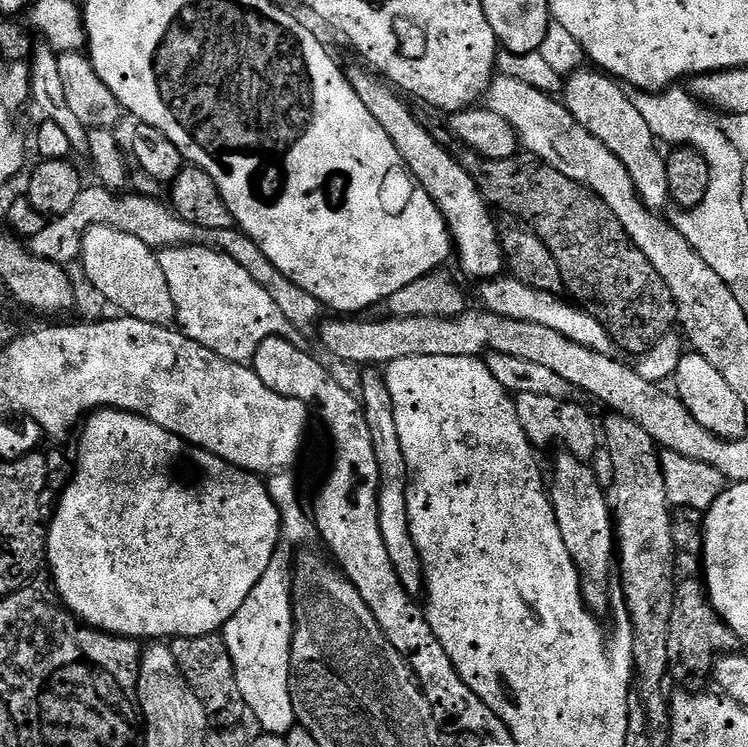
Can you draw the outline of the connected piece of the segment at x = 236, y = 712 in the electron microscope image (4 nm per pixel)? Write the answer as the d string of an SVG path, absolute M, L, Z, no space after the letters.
M223 635L210 636L178 636L171 641L170 647L174 654L174 662L182 670L190 690L202 702L209 721L220 728L234 728L246 716L242 691L238 688L235 677L234 662L231 661L230 650L226 646Z

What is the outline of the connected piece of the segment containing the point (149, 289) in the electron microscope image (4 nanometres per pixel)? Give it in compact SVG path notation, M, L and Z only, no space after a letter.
M101 224L88 228L80 243L79 263L84 264L84 276L92 283L93 290L109 300L119 313L152 325L169 327L175 323L176 307L159 255L140 238Z

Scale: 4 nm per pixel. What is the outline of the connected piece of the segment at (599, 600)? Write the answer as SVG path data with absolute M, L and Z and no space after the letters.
M561 451L560 457L552 464L552 480L550 476L550 499L552 509L558 522L558 530L562 534L562 542L566 550L570 550L574 566L580 572L580 593L584 596L584 606L593 614L601 614L608 608L608 579L614 576L614 553L616 552L616 533L614 517L608 507L605 485L600 485L591 463L579 460L569 452Z

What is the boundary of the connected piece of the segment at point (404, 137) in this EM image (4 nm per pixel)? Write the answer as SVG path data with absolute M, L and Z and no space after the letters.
M367 67L348 68L346 75L350 86L362 98L362 106L374 114L378 126L390 134L390 142L406 162L412 177L430 194L434 206L448 223L448 231L454 245L455 259L460 259L460 268L476 282L483 282L499 277L505 271L506 257L500 248L500 234L497 221L492 221L490 205L480 193L480 187L474 182L455 155L451 156L445 145L437 142L435 135L420 122L419 118L399 100L401 97L387 83Z

